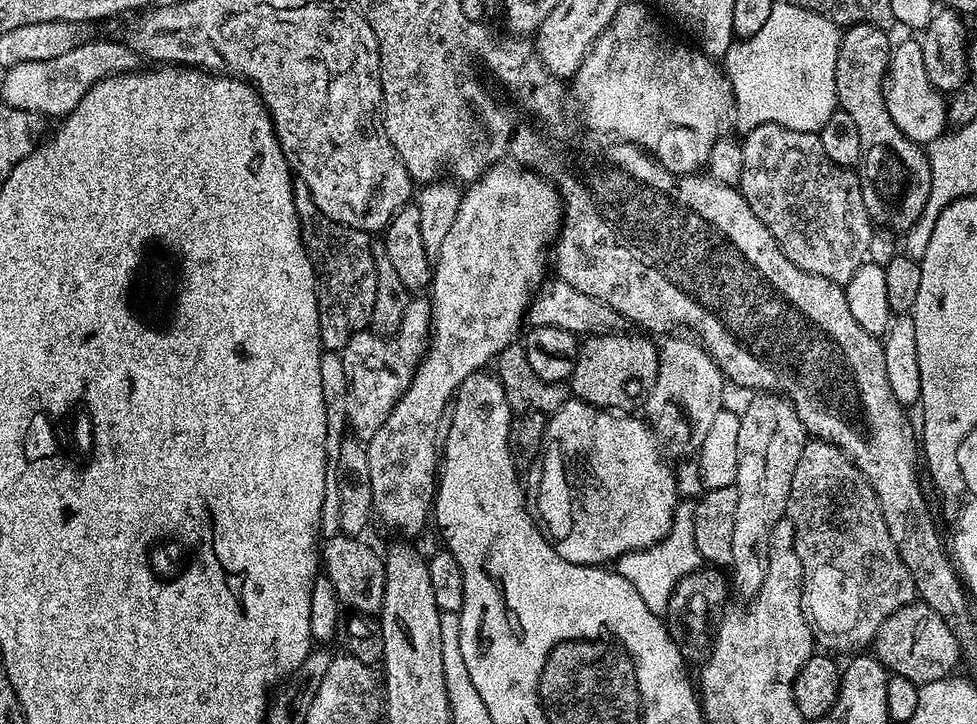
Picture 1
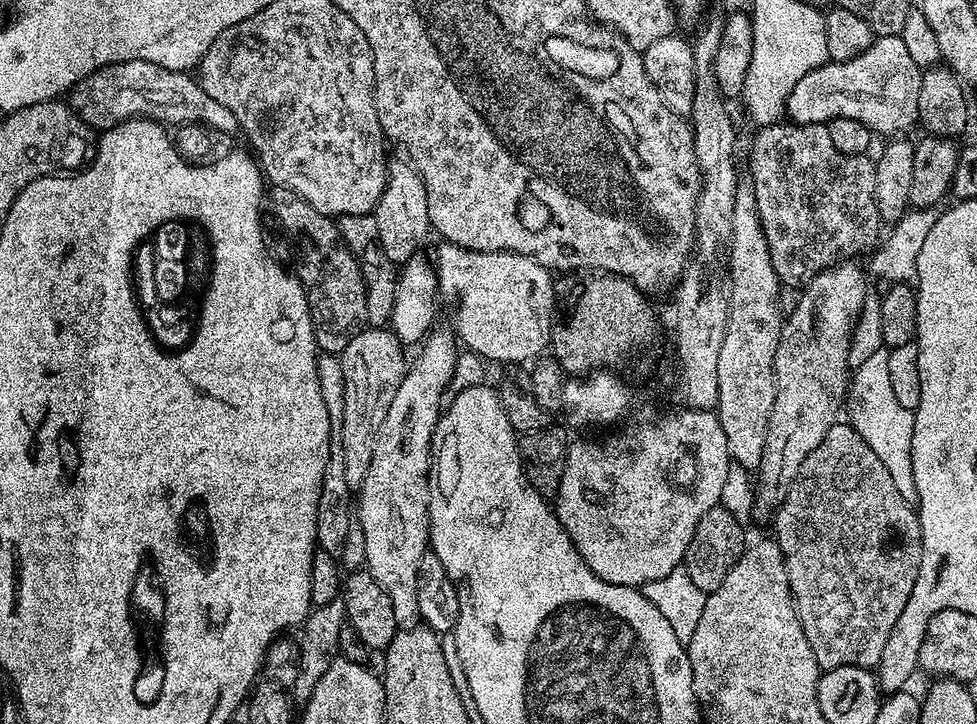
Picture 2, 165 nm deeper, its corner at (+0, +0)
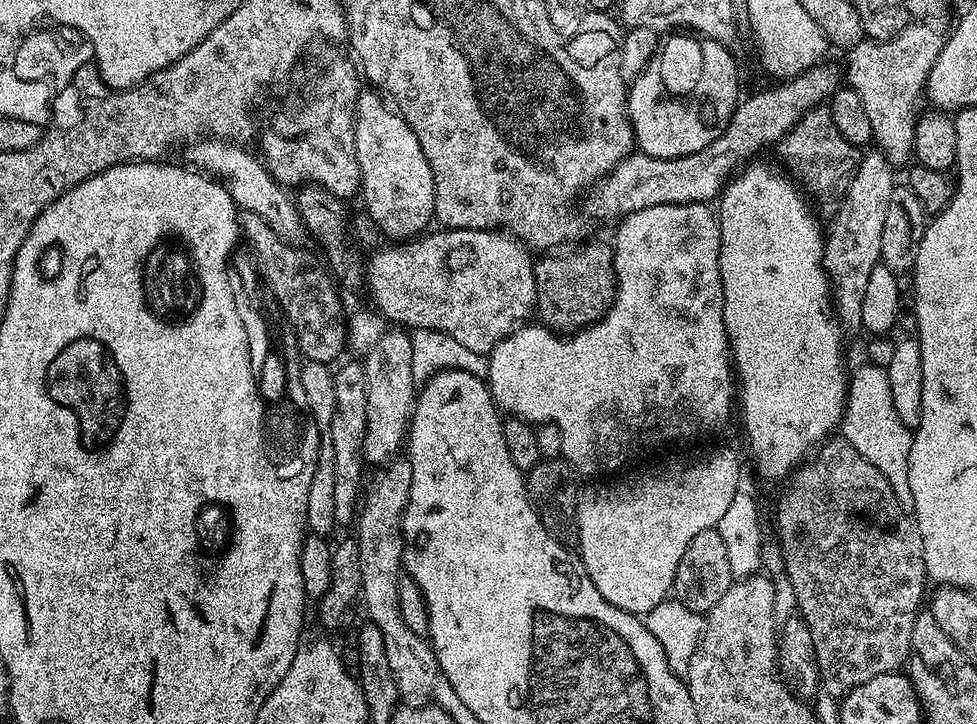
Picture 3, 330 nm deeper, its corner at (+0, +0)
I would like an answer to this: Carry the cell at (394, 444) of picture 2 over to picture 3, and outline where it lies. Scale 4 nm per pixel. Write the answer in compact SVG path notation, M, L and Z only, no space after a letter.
M393 458L377 472L380 473L373 478L372 485L370 480L363 493L362 507L354 524L358 558L362 558L360 596L368 611L367 619L378 626L378 630L382 630L382 638L386 642L386 659L390 661L390 670L394 674L401 701L428 702L433 699L432 691L436 677L440 675L440 667L428 637L414 634L414 630L406 626L398 606L398 582L404 562L402 518L410 498L412 467L407 458Z

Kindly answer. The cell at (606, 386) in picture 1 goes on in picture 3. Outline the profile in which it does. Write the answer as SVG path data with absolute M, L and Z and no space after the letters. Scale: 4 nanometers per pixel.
M592 240L589 244L580 244L573 252L560 250L548 254L545 260L537 259L532 265L534 270L534 286L536 287L536 311L539 323L557 334L579 332L588 328L608 313L608 307L616 297L616 271L614 270L614 248L611 243L603 244L600 240Z

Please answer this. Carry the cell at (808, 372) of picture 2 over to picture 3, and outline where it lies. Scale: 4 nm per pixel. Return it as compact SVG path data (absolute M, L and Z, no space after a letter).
M868 150L860 157L860 164L852 181L848 183L848 190L839 201L840 209L832 220L832 225L827 225L824 237L824 271L828 273L828 282L834 289L834 312L845 325L860 324L862 314L862 298L869 283L870 272L876 264L880 263L882 254L882 222L886 222L886 210L890 207L890 198L898 187L898 180L894 173L894 166L878 150Z

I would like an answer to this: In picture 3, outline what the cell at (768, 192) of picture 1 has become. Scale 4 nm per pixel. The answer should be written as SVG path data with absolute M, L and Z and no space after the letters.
M827 106L812 108L794 125L783 140L778 145L780 156L784 159L783 167L798 181L799 187L805 193L817 196L820 200L839 201L848 190L848 183L852 181L852 176L856 173L856 167L860 164L862 155L861 149L857 145L846 142L842 138L842 133L838 126L834 126L834 118L830 118L830 110Z

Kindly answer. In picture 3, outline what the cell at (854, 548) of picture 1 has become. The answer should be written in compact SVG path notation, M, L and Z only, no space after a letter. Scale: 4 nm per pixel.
M829 438L819 445L811 453L810 458L805 459L804 463L792 473L787 481L788 489L784 492L784 497L780 500L780 506L776 510L776 532L780 535L778 545L781 550L782 558L785 560L786 574L789 576L790 582L793 583L794 592L797 594L797 602L800 607L800 614L805 620L806 626L809 627L810 634L813 635L814 650L817 654L817 670L820 671L820 687L829 697L843 698L850 690L854 690L854 686L862 686L862 682L870 682L870 678L878 678L878 674L886 674L887 672L901 671L908 663L908 655L910 654L910 638L914 634L914 622L916 616L922 611L923 602L926 600L926 592L924 596L924 584L928 580L928 571L926 570L926 562L924 561L924 543L922 542L922 534L916 525L915 515L909 509L900 505L898 498L894 494L894 490L890 486L890 482L886 482L886 478L882 474L882 470L878 470L878 466L870 466L870 462L866 462L866 458L862 458L862 454L858 454L858 450L854 450L854 446L850 446L850 442L846 442L843 438Z

